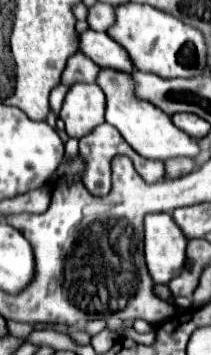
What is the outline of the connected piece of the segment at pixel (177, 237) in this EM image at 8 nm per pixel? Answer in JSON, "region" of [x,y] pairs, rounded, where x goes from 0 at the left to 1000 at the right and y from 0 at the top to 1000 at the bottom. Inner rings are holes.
{"region":[[[720,600],[682,617],[692,746],[730,797],[796,797],[882,741],[891,673],[796,600]]]}

